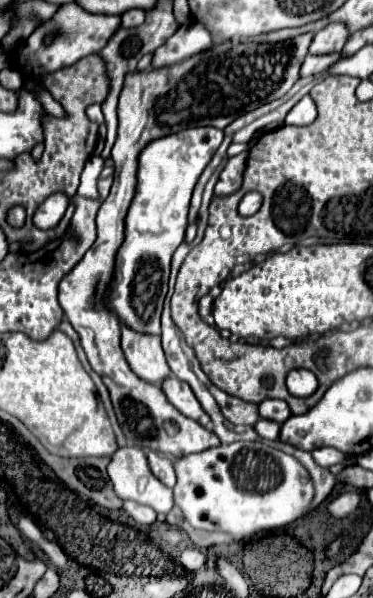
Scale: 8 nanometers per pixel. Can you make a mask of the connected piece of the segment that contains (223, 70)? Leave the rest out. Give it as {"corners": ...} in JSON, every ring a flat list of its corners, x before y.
{"corners":[[302,33,284,43,218,41,208,51,196,53,182,63,134,71,124,79,124,87,118,97,118,139,112,147,116,167,114,185,96,215,98,237,90,251,86,251,84,259,62,277,58,285,58,301,70,325,78,331,80,345,92,369,102,377,110,391,116,417,128,445,146,445,152,451,174,457,186,457,220,445,220,439,212,431,174,409,158,385,142,383,142,379,130,371,120,349,120,323,106,311,106,307,102,307,102,303,98,303,102,283,110,279,114,251,118,251,118,243,122,243,122,215,126,215,126,207,130,207,130,199,134,197,138,151,142,151,142,145,182,129,202,125,224,129,236,117,280,99,298,81,312,37,314,33]]}

